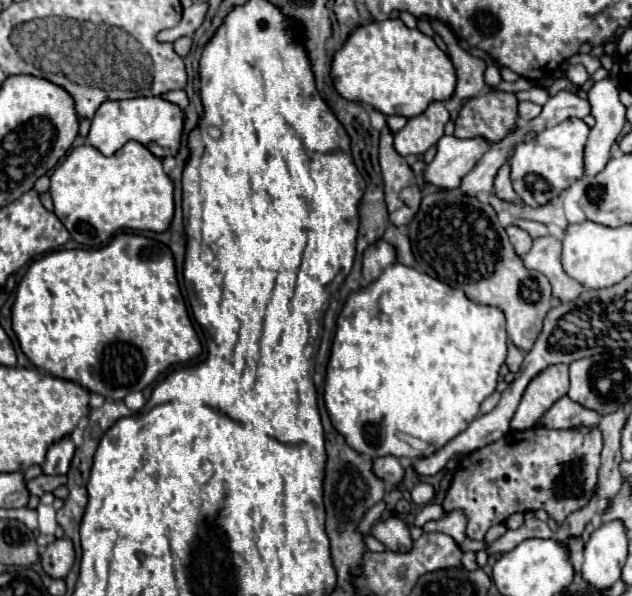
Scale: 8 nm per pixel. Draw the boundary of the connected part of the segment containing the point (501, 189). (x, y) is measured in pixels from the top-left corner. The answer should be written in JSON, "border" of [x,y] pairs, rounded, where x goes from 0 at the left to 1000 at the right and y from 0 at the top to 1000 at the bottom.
{"border":[[[799,273],[793,284],[790,284],[790,290],[786,290],[786,297],[783,297],[783,327],[786,331],[793,331],[796,337],[818,337],[818,327],[815,327],[815,320],[812,320],[812,314],[809,314],[809,300],[805,300],[805,273]]]}

